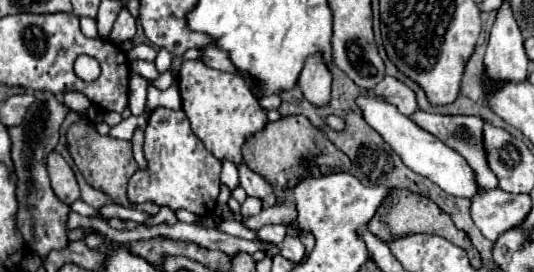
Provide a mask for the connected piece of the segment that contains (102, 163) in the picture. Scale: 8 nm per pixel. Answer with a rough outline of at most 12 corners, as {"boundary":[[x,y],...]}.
{"boundary":[[88,118],[68,128],[70,156],[92,188],[130,208],[138,170],[128,140],[100,136]]}

